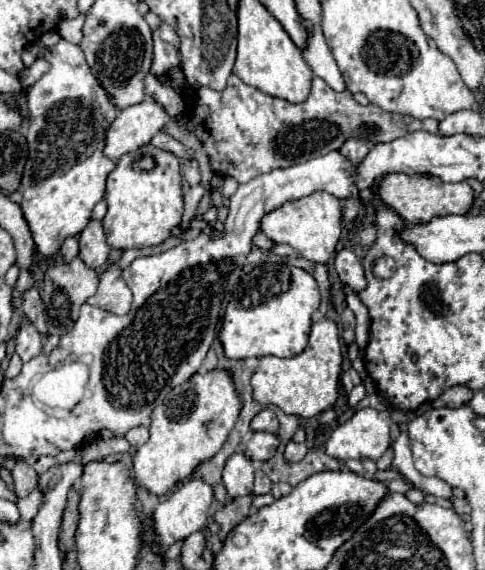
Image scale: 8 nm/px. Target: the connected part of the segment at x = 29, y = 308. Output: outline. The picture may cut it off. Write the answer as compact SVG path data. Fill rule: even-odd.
M36 288L25 291L22 294L22 313L36 325L36 329L46 335L48 327L46 327L46 313L44 313L44 305Z

